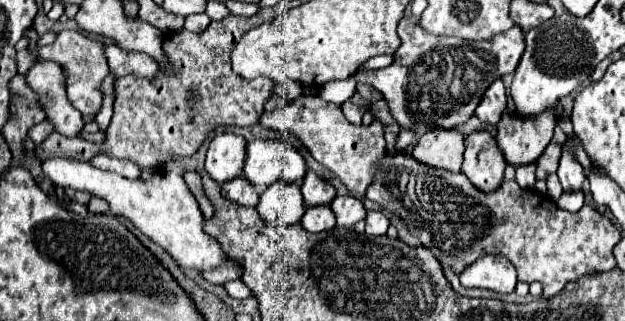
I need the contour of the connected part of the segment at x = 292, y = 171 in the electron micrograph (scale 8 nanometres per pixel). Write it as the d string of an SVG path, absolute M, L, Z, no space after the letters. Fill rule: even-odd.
M254 140L246 146L242 176L264 190L276 180L300 182L306 174L306 162L294 148L280 140Z

